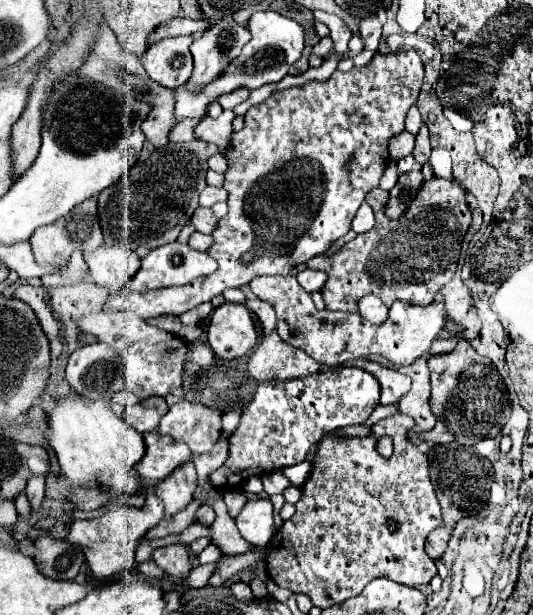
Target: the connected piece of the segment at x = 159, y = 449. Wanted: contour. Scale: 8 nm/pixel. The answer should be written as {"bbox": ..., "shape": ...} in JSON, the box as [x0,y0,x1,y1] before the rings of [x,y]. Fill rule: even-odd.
{"bbox":[136,432,192,482],"shape":[[[160,432],[144,434],[144,444],[146,452],[144,458],[136,464],[136,472],[148,482],[158,482],[160,478],[166,478],[172,470],[192,458],[192,452],[184,442],[168,438]]]}

